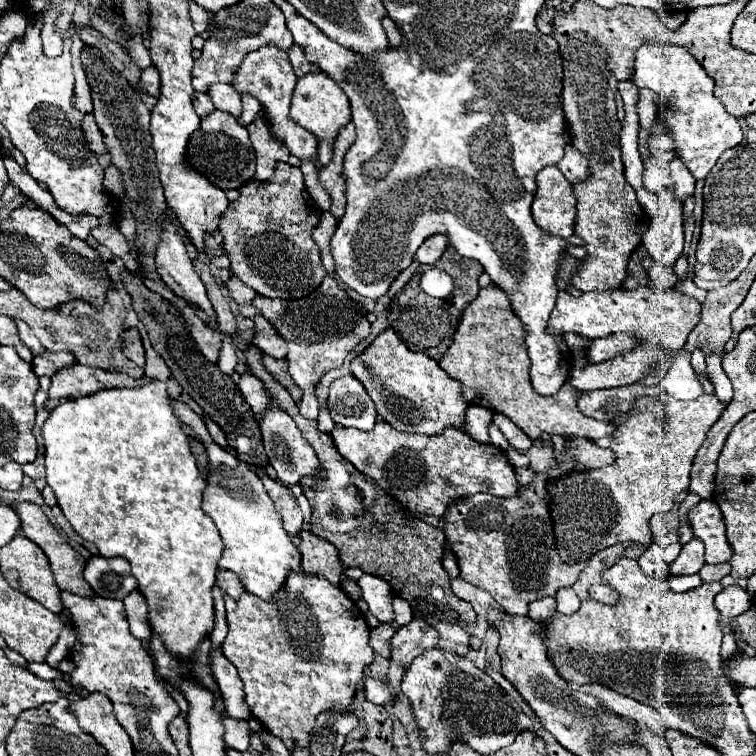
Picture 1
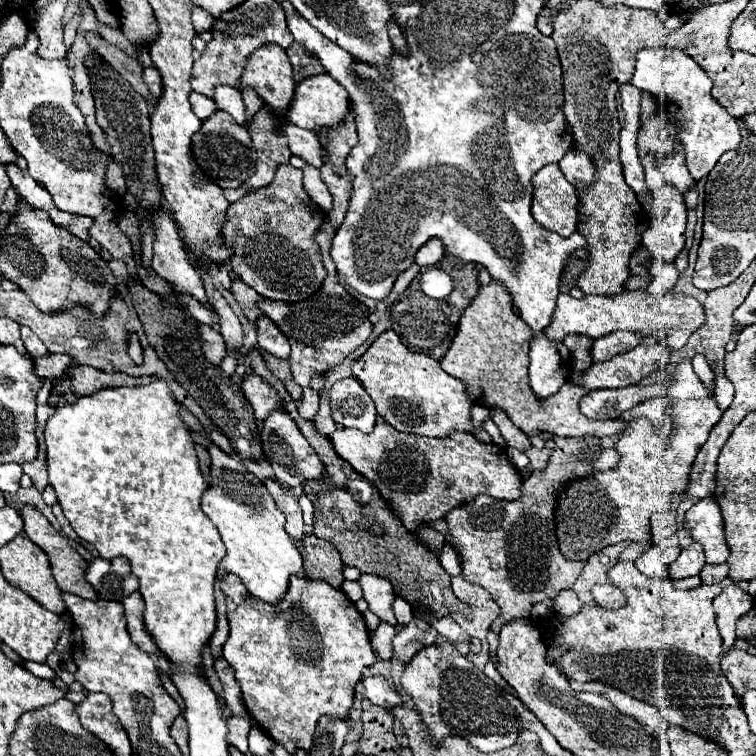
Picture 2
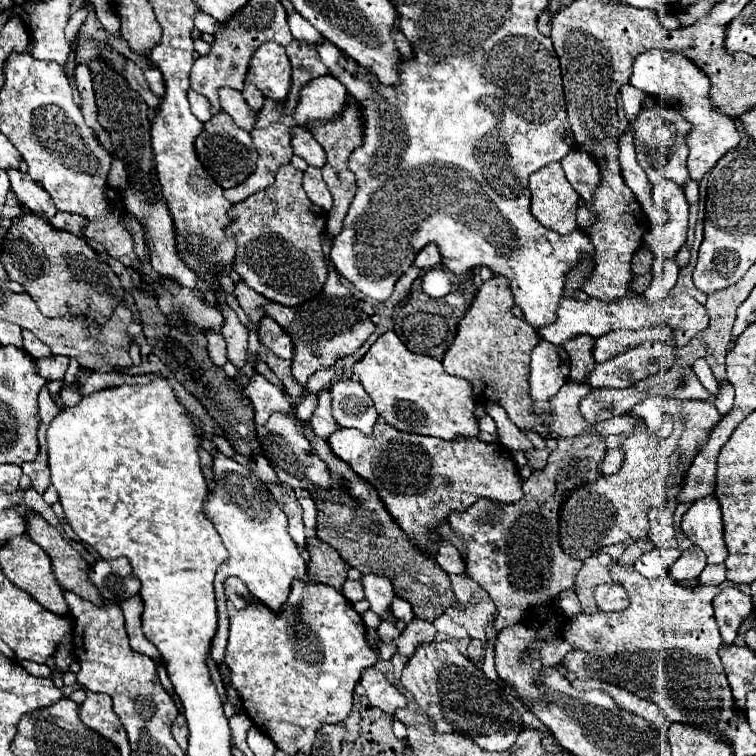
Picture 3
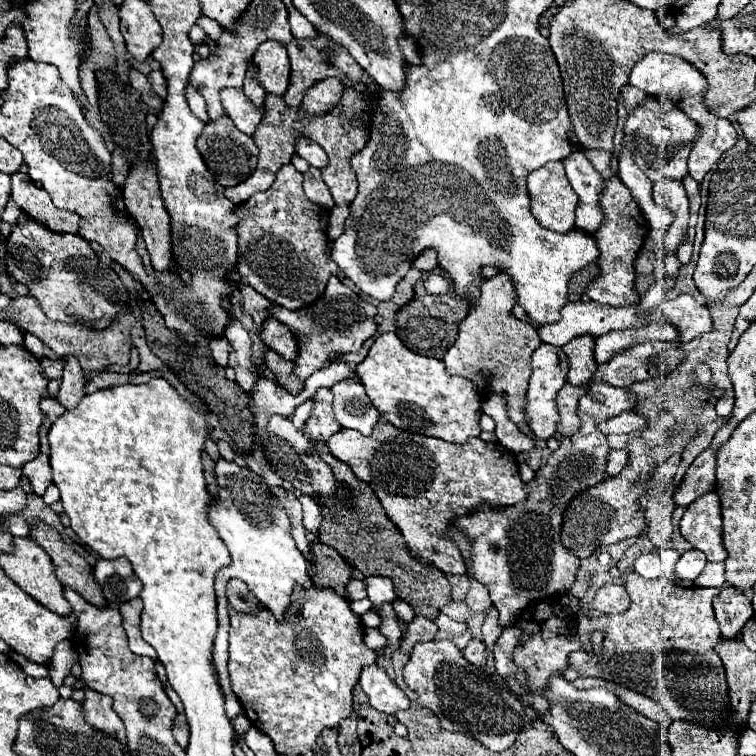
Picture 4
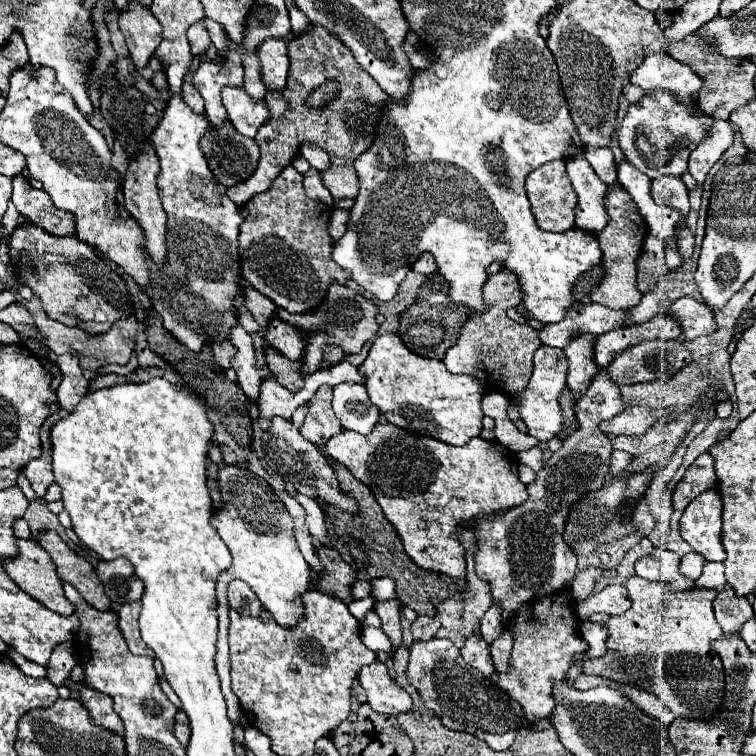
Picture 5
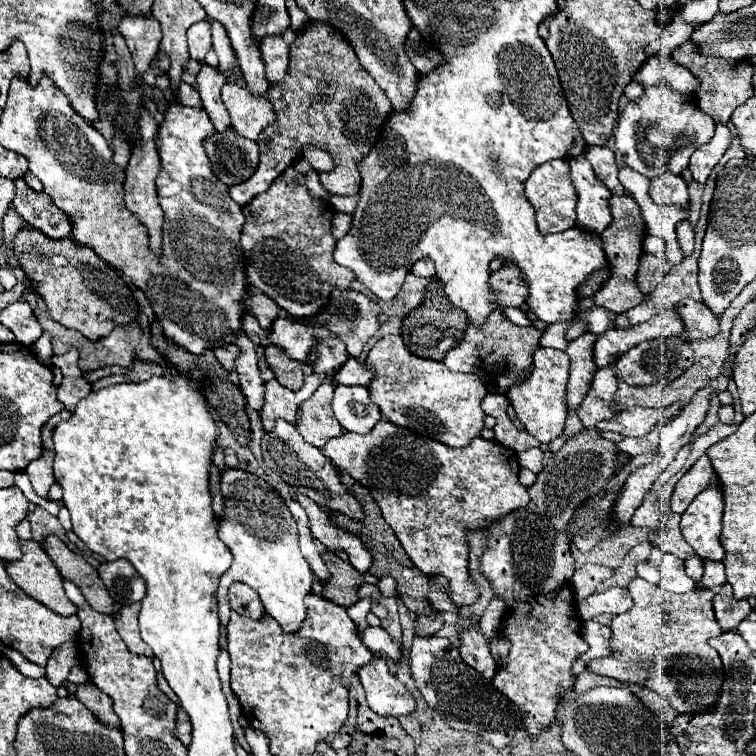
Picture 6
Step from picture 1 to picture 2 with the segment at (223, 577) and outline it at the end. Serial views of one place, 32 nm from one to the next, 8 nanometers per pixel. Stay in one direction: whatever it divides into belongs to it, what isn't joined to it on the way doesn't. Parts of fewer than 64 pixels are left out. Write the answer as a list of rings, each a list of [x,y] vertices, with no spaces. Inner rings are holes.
[[[224,574],[224,576],[220,578],[220,588],[222,588],[222,592],[224,592],[228,598],[232,598],[236,604],[242,602],[244,594],[248,594],[248,590],[244,588],[244,584],[240,582],[240,578],[238,578],[236,574]]]

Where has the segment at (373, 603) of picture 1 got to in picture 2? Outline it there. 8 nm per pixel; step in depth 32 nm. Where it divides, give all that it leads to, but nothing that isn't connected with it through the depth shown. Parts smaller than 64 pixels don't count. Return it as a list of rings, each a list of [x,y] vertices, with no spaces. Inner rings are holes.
[[[362,574],[358,582],[363,590],[364,600],[358,600],[356,608],[360,612],[366,612],[368,606],[370,606],[370,610],[380,620],[396,624],[396,618],[394,618],[394,612],[392,612],[392,600],[394,600],[392,584],[386,578],[374,574]]]

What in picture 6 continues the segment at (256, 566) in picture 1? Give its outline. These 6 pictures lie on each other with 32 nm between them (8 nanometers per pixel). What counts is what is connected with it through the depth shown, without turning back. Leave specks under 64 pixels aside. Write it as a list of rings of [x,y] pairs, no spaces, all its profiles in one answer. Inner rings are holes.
[[[226,468],[220,480],[222,496],[224,496],[224,516],[218,518],[218,534],[222,542],[230,548],[234,562],[220,576],[216,596],[218,612],[220,612],[220,654],[218,654],[218,674],[222,683],[222,691],[226,696],[230,719],[234,728],[234,736],[243,748],[250,748],[245,737],[244,729],[238,723],[242,714],[238,698],[230,687],[230,658],[228,658],[227,625],[231,607],[228,601],[228,586],[232,582],[244,582],[254,588],[266,608],[266,612],[284,628],[284,632],[296,632],[306,618],[304,596],[312,590],[314,572],[308,562],[300,554],[296,524],[292,514],[288,512],[280,494],[272,490],[272,486],[256,474]]]

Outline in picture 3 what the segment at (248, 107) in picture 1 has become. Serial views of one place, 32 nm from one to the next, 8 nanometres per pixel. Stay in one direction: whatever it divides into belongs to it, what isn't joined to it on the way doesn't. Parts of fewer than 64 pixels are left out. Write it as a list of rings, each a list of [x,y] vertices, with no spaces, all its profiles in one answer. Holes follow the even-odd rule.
[[[246,84],[246,86],[244,86],[244,90],[242,90],[242,94],[244,94],[244,98],[246,98],[248,106],[250,106],[254,112],[258,112],[258,110],[262,108],[262,104],[264,104],[264,96],[256,90],[256,86]]]

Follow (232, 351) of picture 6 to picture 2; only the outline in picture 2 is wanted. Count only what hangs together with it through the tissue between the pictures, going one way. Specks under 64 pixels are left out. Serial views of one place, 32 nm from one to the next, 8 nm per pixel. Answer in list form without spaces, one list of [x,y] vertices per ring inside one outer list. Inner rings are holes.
[[[196,322],[195,324],[197,325],[198,340],[200,340],[200,346],[204,350],[204,356],[212,364],[220,364],[222,356],[224,356],[224,338],[212,326],[202,326],[201,323]]]

